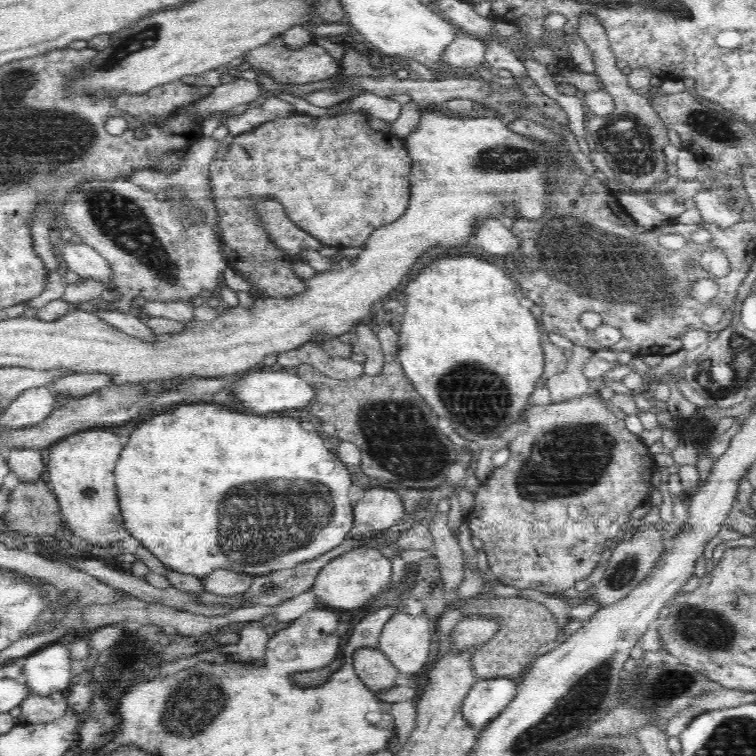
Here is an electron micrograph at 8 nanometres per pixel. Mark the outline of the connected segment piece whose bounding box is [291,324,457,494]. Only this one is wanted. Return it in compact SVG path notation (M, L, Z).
M384 324L376 336L385 357L382 374L378 376L368 376L364 373L354 380L338 380L324 376L318 369L307 363L295 366L291 370L315 387L316 398L308 406L308 412L312 412L318 418L317 425L320 426L324 422L334 424L337 430L336 436L340 441L351 442L360 448L362 472L371 478L386 478L388 482L406 486L413 494L423 490L431 491L446 480L450 466L456 462L457 452L454 451L452 441L440 431L439 416L421 397L402 368L399 360L398 332Z

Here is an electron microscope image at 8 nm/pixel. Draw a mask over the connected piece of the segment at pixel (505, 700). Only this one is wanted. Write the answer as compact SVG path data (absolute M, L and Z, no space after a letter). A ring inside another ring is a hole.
M509 678L478 679L461 703L461 717L470 729L482 732L511 705L518 682Z

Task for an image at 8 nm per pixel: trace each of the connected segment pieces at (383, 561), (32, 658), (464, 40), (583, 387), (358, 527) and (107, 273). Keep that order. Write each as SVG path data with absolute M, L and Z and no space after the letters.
M361 546L333 558L317 574L312 586L313 593L321 604L338 608L358 608L382 592L390 582L391 560L380 549Z
M57 643L36 650L19 663L30 694L49 696L70 689L70 659L67 645Z
M460 32L452 44L448 46L443 58L452 67L468 68L470 66L484 68L484 52L487 45L498 38L495 33L490 40L482 39L468 33Z
M574 345L572 358L567 360L566 368L545 382L550 391L552 403L592 394L588 379L583 374L583 369L592 356L595 356L594 350Z
M366 488L364 496L353 506L355 521L349 536L354 539L372 537L380 530L390 529L401 522L404 504L400 496L389 488Z
M71 240L60 250L68 270L80 275L83 279L92 279L101 285L115 284L115 272L108 260L88 244Z

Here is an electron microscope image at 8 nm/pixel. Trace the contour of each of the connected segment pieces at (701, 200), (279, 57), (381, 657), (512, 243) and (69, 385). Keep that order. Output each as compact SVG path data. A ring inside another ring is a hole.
M706 185L694 196L696 208L704 218L705 223L713 223L721 228L729 228L743 222L741 210L731 209L720 202L715 189Z
M278 37L272 38L270 42L258 48L249 50L244 56L244 61L250 64L250 70L256 74L262 71L284 84L306 84L324 80L334 76L339 70L338 62L332 56L328 56L328 52L323 47L312 42L300 48L288 48Z
M379 648L356 650L353 667L359 679L374 695L394 688L400 673Z
M500 219L484 221L479 226L473 239L476 246L480 246L489 257L508 257L521 250L520 238L517 238L512 230L503 226Z
M72 372L67 377L62 377L58 381L52 382L50 389L55 394L64 393L64 395L80 398L110 385L110 380L112 380L112 377L106 373Z

